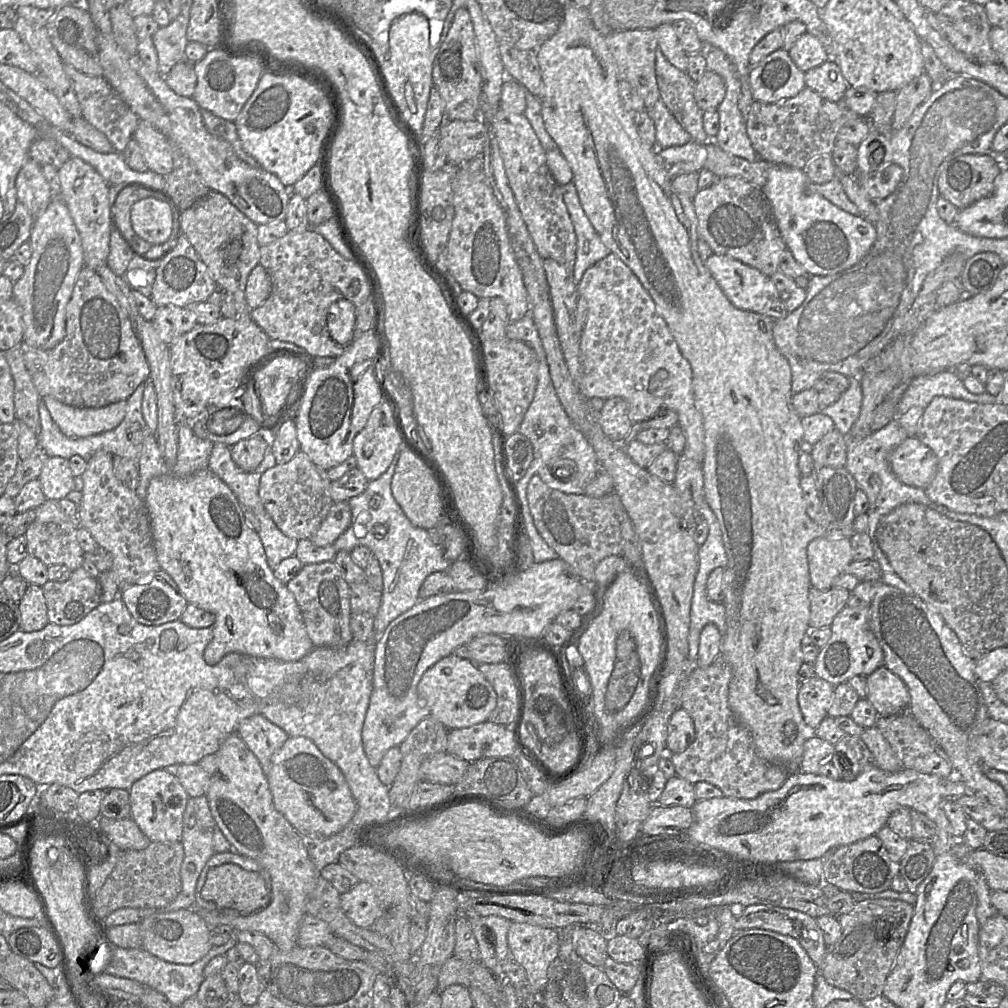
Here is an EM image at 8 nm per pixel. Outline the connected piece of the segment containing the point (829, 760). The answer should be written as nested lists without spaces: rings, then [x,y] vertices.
[[[812,733],[804,744],[800,771],[826,776],[833,780],[841,779],[839,755],[835,751],[835,745]]]

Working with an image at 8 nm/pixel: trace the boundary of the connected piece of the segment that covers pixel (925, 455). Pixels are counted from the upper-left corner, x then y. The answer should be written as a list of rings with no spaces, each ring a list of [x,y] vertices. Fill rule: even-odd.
[[[908,437],[889,457],[895,476],[904,484],[925,489],[935,477],[937,457],[916,437]]]

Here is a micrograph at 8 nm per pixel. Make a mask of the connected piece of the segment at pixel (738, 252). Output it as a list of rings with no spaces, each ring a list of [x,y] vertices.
[[[721,177],[698,190],[692,201],[698,218],[699,239],[705,240],[714,254],[734,258],[768,277],[779,271],[787,246],[762,187],[738,177]]]

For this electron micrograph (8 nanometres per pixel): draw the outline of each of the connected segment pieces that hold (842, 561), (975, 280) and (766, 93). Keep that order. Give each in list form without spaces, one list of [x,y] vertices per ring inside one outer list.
[[[817,537],[806,552],[811,587],[821,591],[832,588],[834,580],[854,560],[848,537]]]
[[[981,252],[967,259],[960,275],[962,290],[972,295],[988,291],[996,282],[1003,265],[994,252]]]
[[[783,48],[751,67],[749,81],[755,101],[764,103],[784,101],[796,96],[806,87],[805,72]]]

